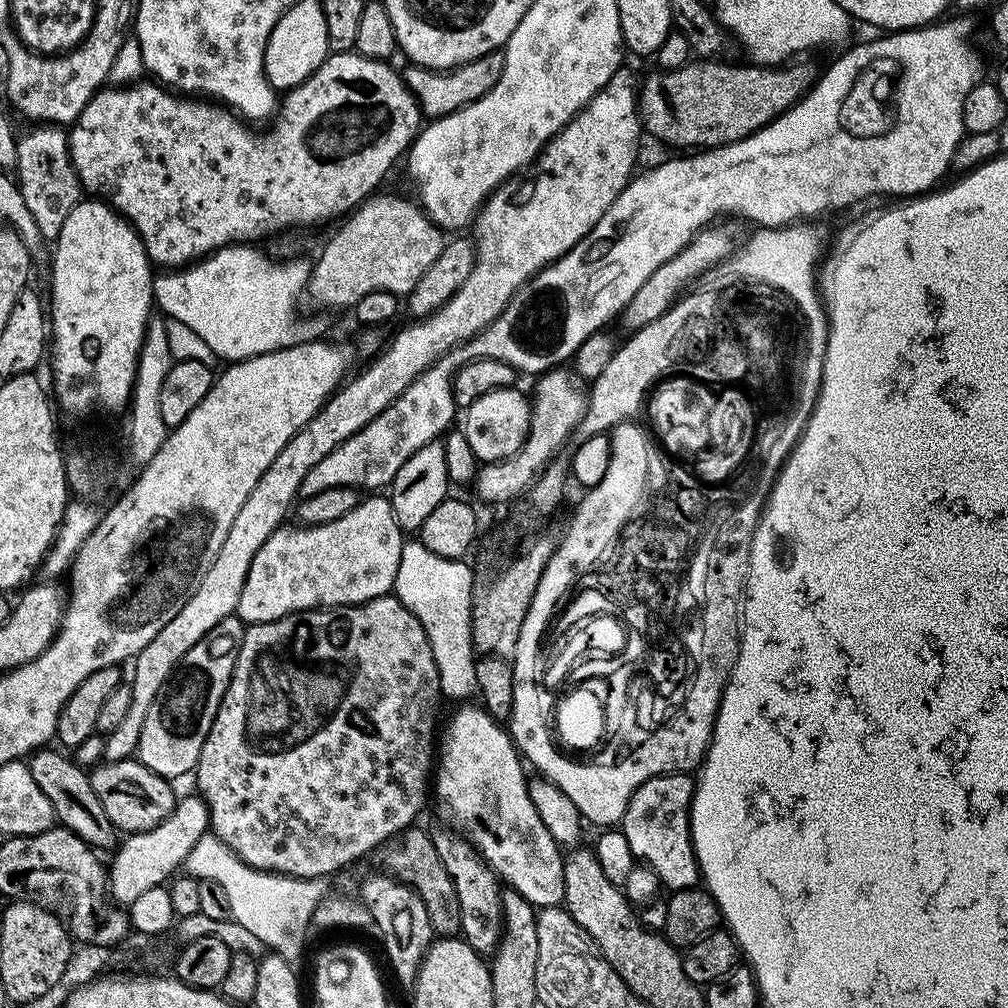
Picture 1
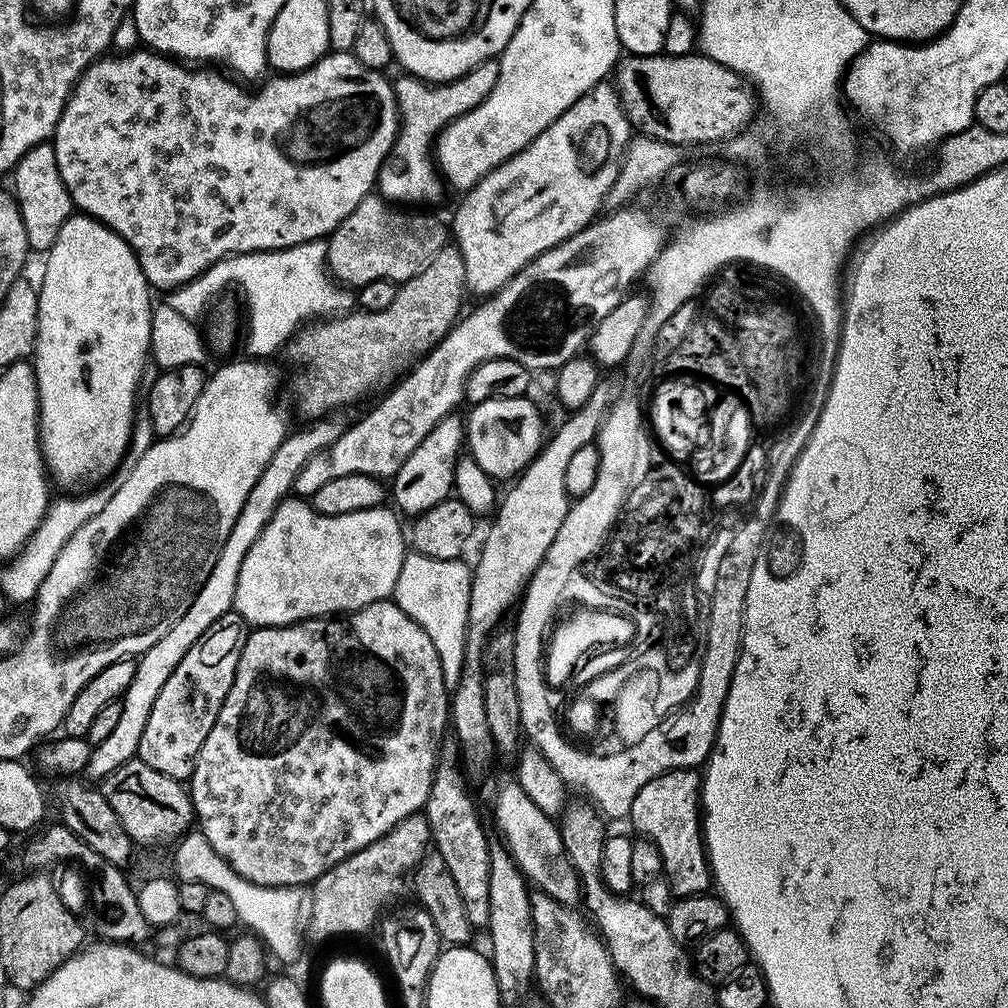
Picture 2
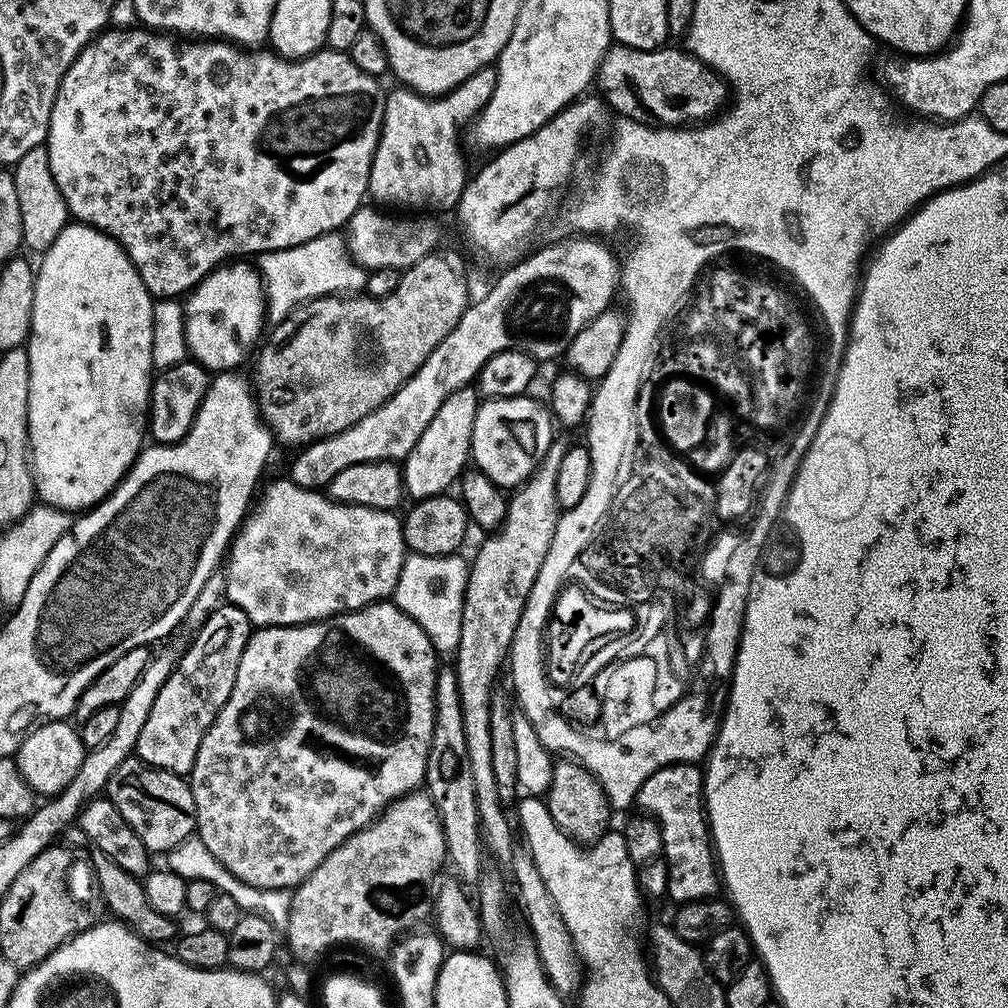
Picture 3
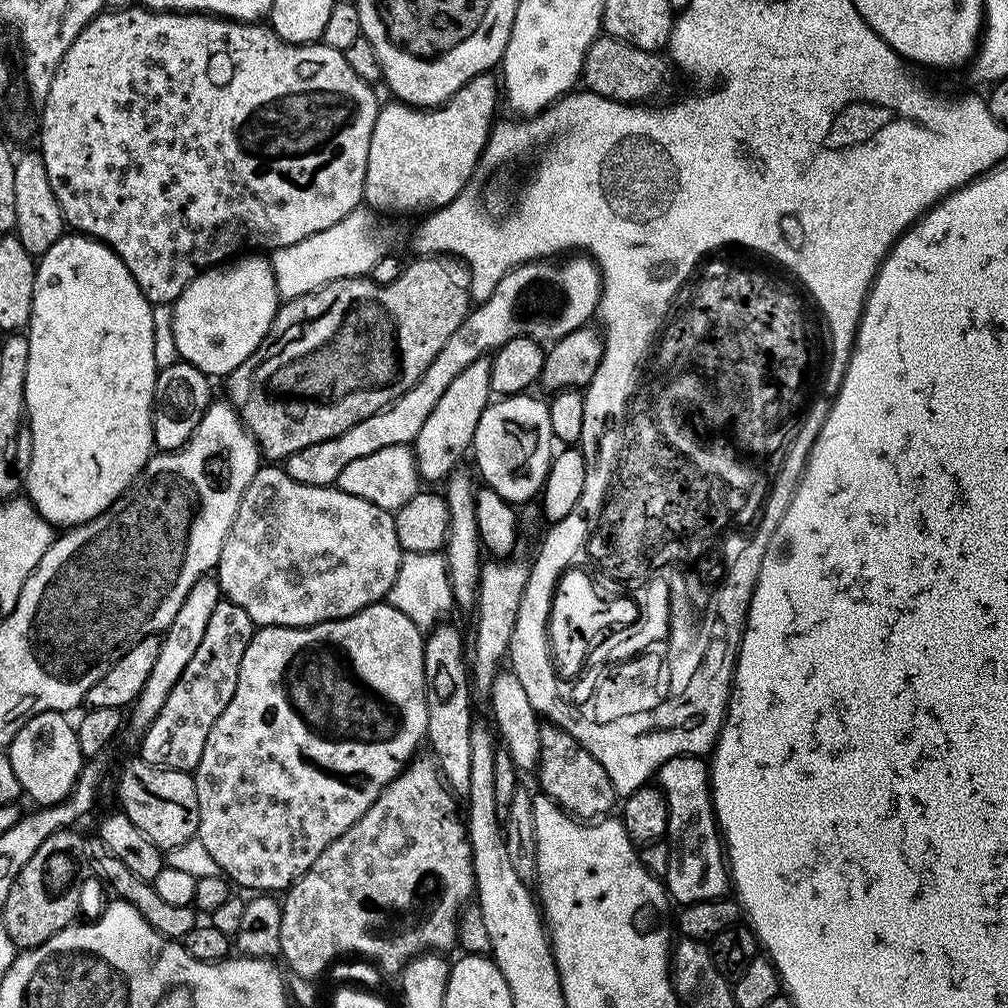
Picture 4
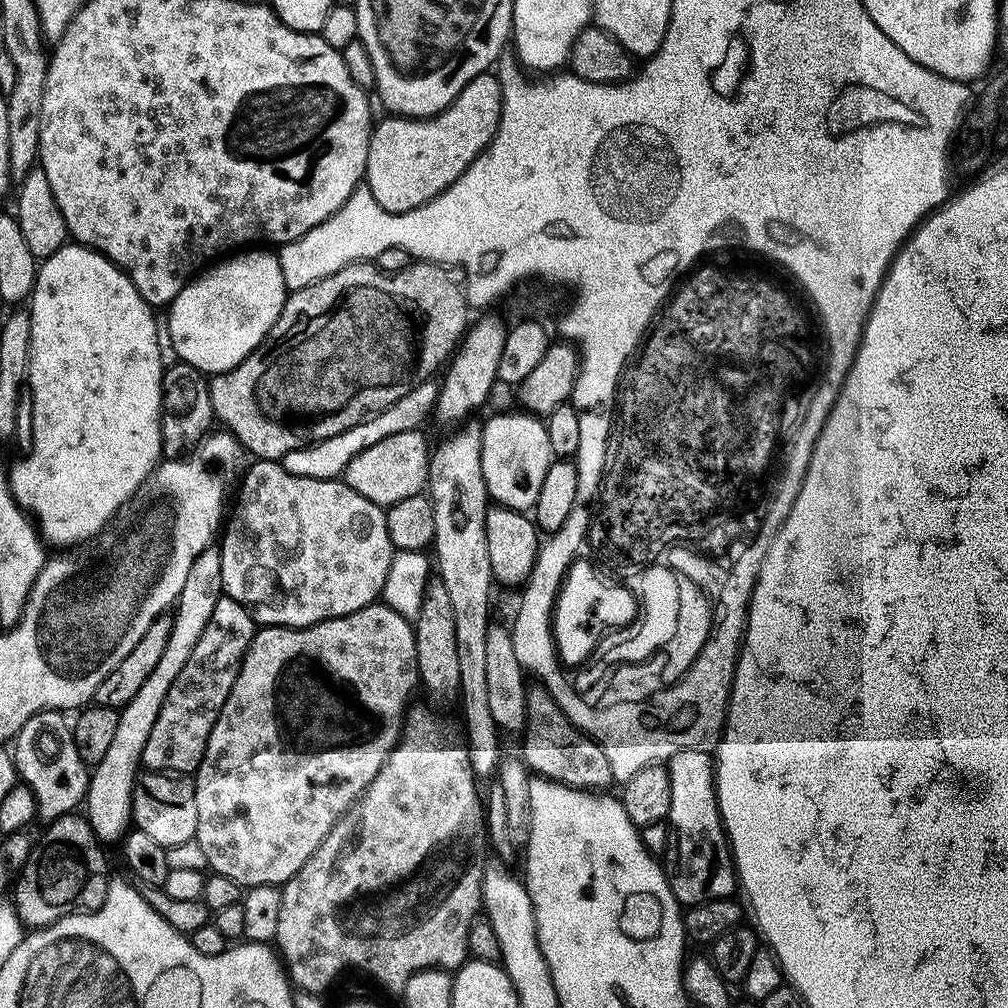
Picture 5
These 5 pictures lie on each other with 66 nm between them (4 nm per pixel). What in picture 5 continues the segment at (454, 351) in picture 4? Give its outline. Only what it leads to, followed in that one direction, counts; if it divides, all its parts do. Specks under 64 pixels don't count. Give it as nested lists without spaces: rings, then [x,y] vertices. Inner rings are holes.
[[[435,379],[423,380],[410,394],[402,394],[398,402],[389,408],[383,408],[375,416],[369,416],[358,426],[350,426],[350,430],[342,430],[342,434],[334,434],[334,438],[326,438],[317,444],[307,444],[305,448],[290,450],[283,458],[285,470],[298,478],[318,478],[319,480],[334,480],[343,477],[348,469],[348,463],[366,446],[374,446],[374,442],[382,442],[382,438],[390,438],[392,434],[402,434],[406,430],[417,430],[427,416],[433,415],[436,406],[436,395],[440,393],[440,385]]]

